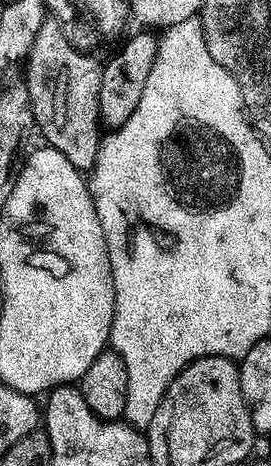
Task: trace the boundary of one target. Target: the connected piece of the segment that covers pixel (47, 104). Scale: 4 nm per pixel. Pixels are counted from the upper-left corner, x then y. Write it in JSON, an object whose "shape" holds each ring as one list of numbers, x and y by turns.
{"shape":[[46,18,38,31,34,34,34,42,30,46,26,57,28,64,28,101,32,103,32,119,35,127,45,136,47,147,66,154,75,168,90,170,96,165,100,141,102,139,102,125,98,110,98,94,100,93,101,61,95,60,87,51,76,49,68,40,65,25,55,18]]}

